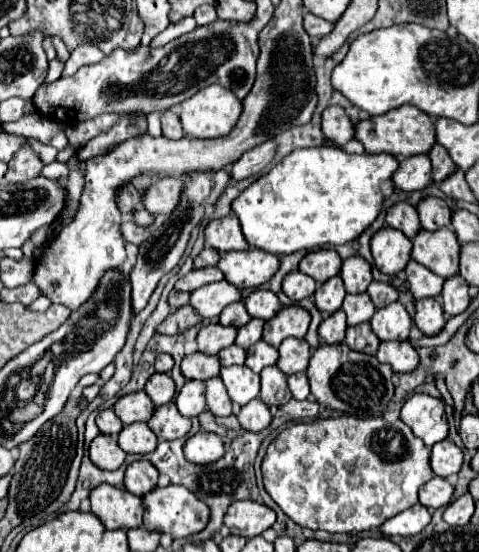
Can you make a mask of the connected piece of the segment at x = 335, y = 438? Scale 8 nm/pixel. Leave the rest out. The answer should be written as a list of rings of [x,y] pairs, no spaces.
[[[354,416],[322,418],[318,422],[300,422],[282,430],[266,450],[262,460],[264,488],[282,512],[296,524],[310,530],[326,532],[364,532],[372,526],[382,526],[388,518],[402,510],[412,508],[418,502],[418,490],[432,476],[430,448],[414,436],[414,432],[402,422],[386,422],[384,418],[360,420]]]

